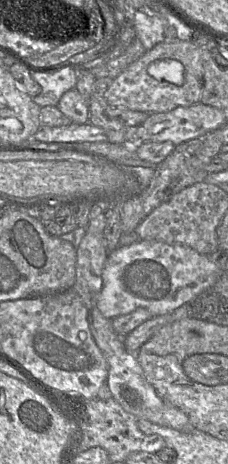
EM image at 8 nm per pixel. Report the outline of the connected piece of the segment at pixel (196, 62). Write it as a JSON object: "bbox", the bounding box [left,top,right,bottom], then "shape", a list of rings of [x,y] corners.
{"bbox":[105,40,202,114],"shape":[[[191,40],[163,41],[146,50],[112,80],[105,92],[105,100],[109,106],[153,114],[196,104],[200,102],[202,90],[200,48]]]}

